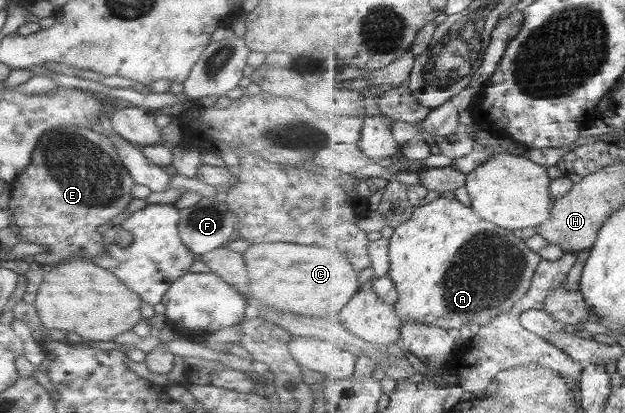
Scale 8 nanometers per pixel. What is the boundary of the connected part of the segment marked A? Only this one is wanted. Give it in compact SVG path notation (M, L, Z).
M434 196L424 203L421 207L415 209L413 216L394 229L394 233L389 238L389 254L391 266L389 276L394 280L398 290L398 301L393 305L396 308L397 314L403 321L417 321L426 325L438 325L451 332L457 332L464 325L476 329L480 325L488 325L495 317L508 313L518 303L526 292L530 289L535 276L536 270L543 260L542 255L536 251L532 251L523 239L520 239L512 230L500 227L491 221L486 221L472 207L462 205L456 199L446 199L446 197Z

